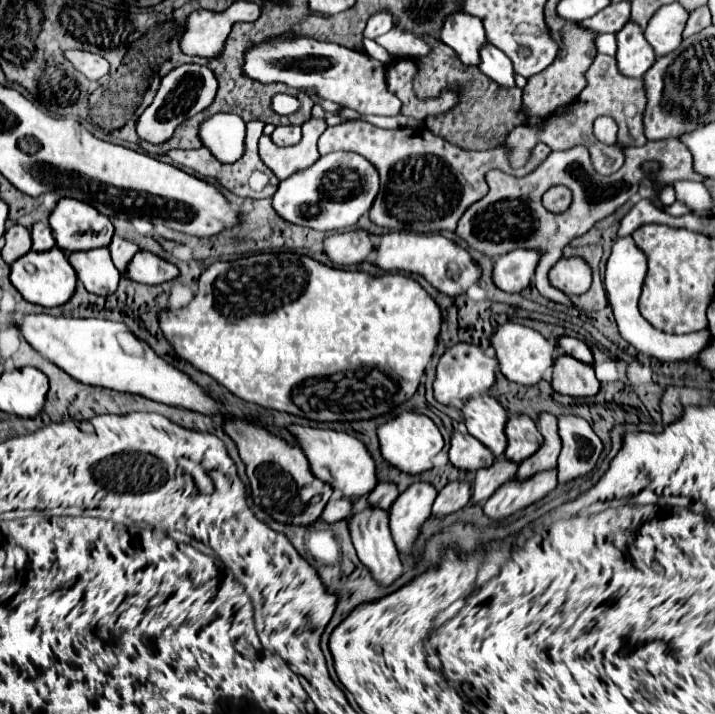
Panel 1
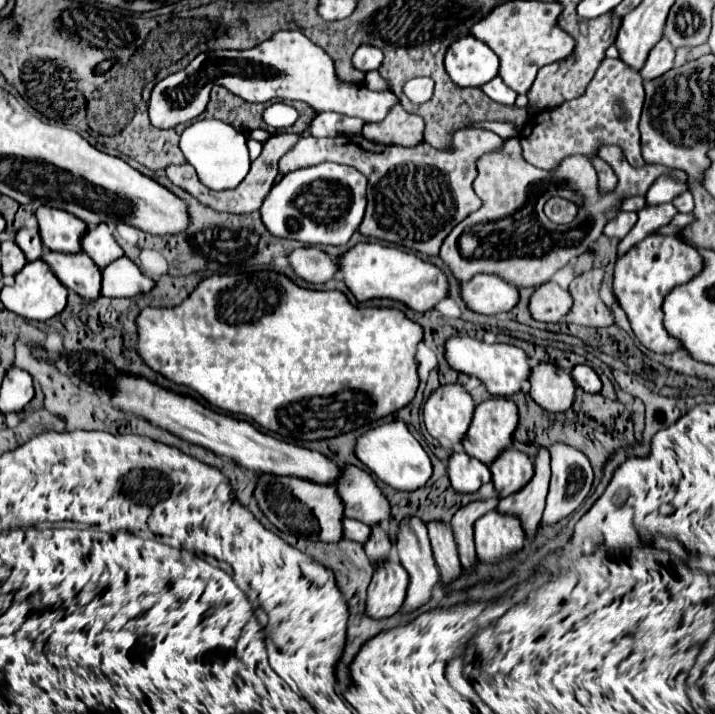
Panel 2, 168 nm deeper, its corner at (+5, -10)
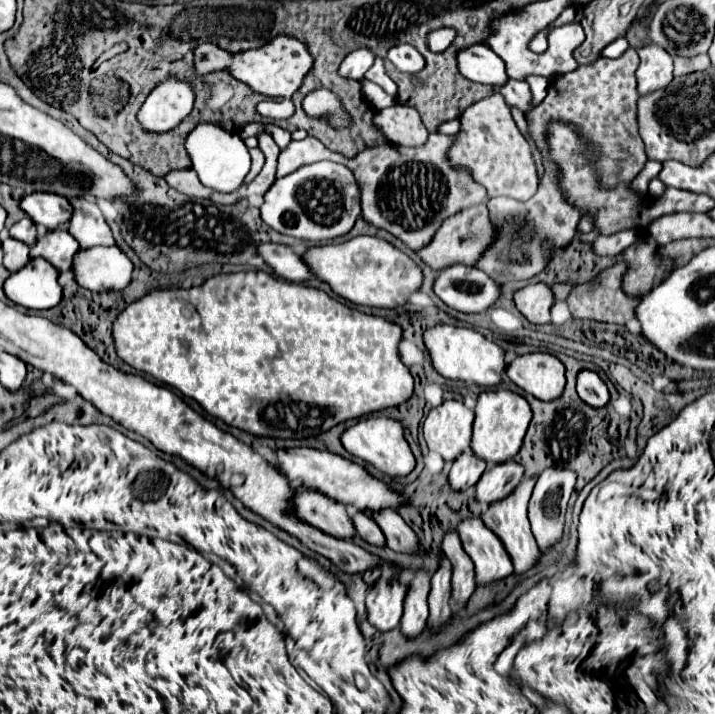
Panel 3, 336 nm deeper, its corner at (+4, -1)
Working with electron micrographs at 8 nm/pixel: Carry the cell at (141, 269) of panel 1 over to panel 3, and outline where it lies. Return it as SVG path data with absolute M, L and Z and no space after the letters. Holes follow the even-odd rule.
M117 247L81 249L73 261L77 283L89 291L121 291L133 279L133 263Z

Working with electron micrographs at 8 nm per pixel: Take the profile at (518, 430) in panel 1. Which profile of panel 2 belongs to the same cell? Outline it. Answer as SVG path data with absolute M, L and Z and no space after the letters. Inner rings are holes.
M508 450L498 456L498 460L490 466L490 472L498 498L506 498L530 482L534 476L534 466L526 454Z

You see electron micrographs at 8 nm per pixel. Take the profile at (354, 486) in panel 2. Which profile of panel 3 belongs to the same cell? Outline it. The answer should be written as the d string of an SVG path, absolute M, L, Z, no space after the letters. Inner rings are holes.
M385 509L385 511L379 511L377 515L371 515L373 521L381 527L381 531L385 533L387 537L387 545L393 549L393 551L399 551L399 553L415 553L419 549L419 541L417 541L417 535L413 533L413 529L401 519L401 515L393 509Z

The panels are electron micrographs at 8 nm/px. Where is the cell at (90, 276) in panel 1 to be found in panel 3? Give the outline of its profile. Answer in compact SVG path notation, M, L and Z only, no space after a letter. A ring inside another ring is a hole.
M67 229L43 231L37 243L31 247L31 257L47 259L57 271L71 271L73 257L79 251L79 243L69 235Z

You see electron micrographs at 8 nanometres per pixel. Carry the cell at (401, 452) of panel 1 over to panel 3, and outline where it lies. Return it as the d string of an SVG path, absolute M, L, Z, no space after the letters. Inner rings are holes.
M369 417L369 419L361 419L359 423L355 423L353 427L349 427L341 435L341 443L343 443L343 447L351 455L355 455L355 457L371 463L375 469L379 469L381 473L385 473L389 477L405 477L417 465L415 455L413 455L409 443L405 439L403 425L397 419L391 419L391 417Z

